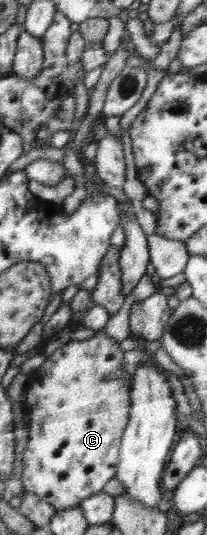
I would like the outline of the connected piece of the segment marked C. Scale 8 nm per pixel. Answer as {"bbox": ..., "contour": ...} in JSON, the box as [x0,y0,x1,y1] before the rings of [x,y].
{"bbox":[22,330,131,509],"contour":[[[104,330],[96,331],[93,337],[81,341],[70,341],[67,344],[56,349],[50,357],[46,358],[43,366],[31,372],[28,377],[26,390],[26,408],[28,408],[28,441],[22,457],[22,487],[23,491],[32,493],[40,497],[43,501],[50,503],[56,509],[66,509],[78,507],[88,497],[95,496],[96,493],[102,492],[102,488],[110,479],[115,477],[119,465],[119,449],[122,447],[124,427],[127,427],[128,409],[131,409],[130,399],[128,399],[128,383],[124,379],[124,353],[120,351],[120,345],[116,340],[108,336]]]}

